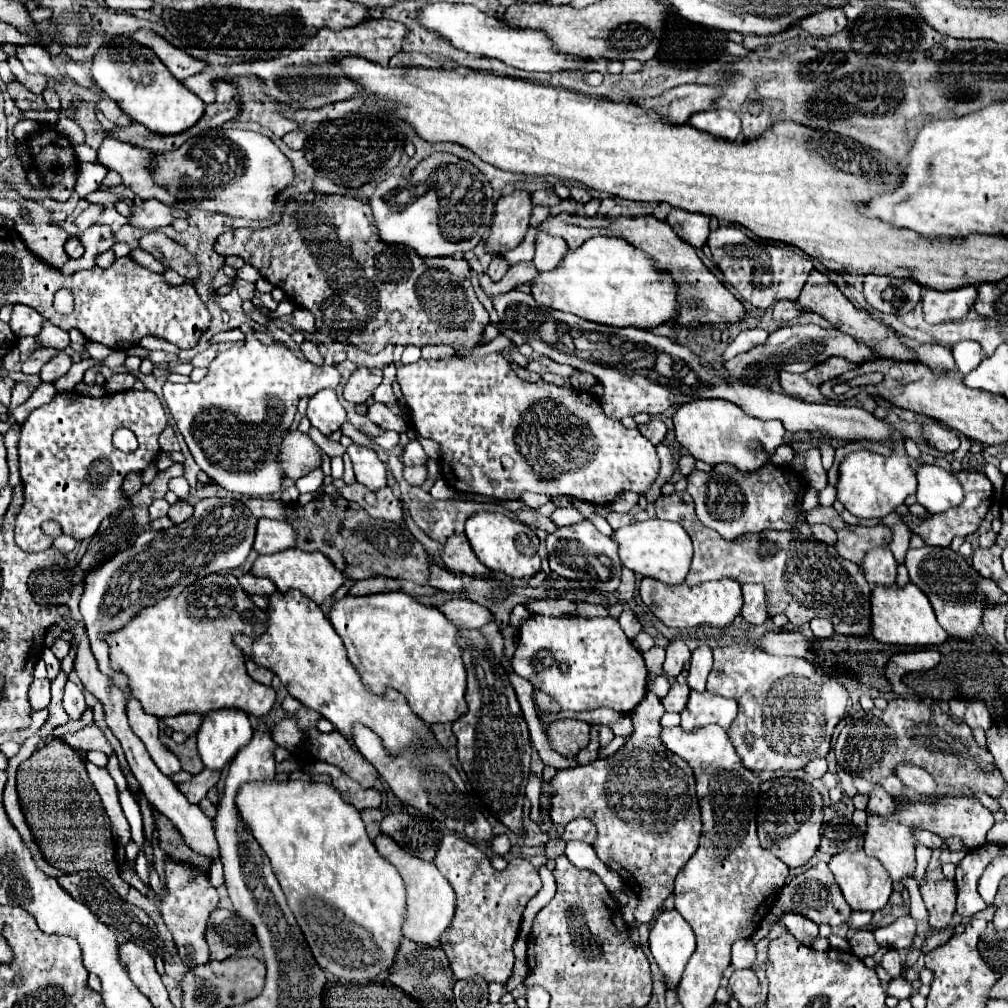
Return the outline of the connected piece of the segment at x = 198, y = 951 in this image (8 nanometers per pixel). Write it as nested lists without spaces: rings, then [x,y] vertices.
[[[166,859],[166,887],[168,889],[164,891],[164,897],[158,903],[158,907],[160,907],[162,919],[166,921],[168,929],[174,935],[174,943],[178,947],[180,959],[186,965],[190,965],[190,955],[192,955],[194,965],[202,965],[210,959],[208,945],[204,941],[204,929],[210,913],[218,903],[216,889],[210,885],[208,875],[200,873],[200,869],[192,869],[190,865],[184,865],[184,863],[174,863],[170,859]]]

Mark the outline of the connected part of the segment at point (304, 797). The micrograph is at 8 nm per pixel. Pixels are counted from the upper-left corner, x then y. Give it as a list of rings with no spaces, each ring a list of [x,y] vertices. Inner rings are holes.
[[[272,781],[272,785],[244,785],[244,789],[240,789],[240,797],[236,797],[236,805],[240,805],[240,815],[248,821],[248,825],[252,825],[252,833],[256,833],[256,841],[260,841],[260,847],[268,853],[270,863],[272,863],[272,871],[286,895],[288,907],[294,913],[318,965],[334,979],[338,979],[340,983],[358,983],[358,985],[366,985],[366,983],[382,983],[386,981],[398,949],[400,949],[400,941],[404,937],[402,927],[406,921],[406,889],[404,889],[404,881],[400,877],[400,873],[396,871],[394,865],[390,865],[384,857],[380,857],[380,853],[376,851],[374,843],[368,839],[368,833],[364,829],[362,817],[360,813],[348,805],[340,793],[328,785],[328,783],[302,783],[302,781],[288,781],[288,783],[278,783]]]

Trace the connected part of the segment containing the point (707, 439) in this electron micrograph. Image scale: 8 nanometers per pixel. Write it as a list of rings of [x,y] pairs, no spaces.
[[[696,399],[692,403],[682,405],[672,419],[676,439],[682,447],[690,451],[690,455],[708,465],[730,463],[740,471],[760,469],[780,445],[812,441],[812,433],[808,431],[788,433],[780,421],[762,421],[758,417],[746,415],[738,405],[728,403],[724,399]]]

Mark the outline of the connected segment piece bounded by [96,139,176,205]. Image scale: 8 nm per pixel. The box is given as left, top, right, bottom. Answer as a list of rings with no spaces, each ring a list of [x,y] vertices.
[[[104,139],[102,145],[96,149],[96,153],[98,153],[98,161],[106,169],[116,171],[122,177],[122,183],[142,199],[156,197],[158,201],[168,205],[176,201],[176,197],[172,197],[164,187],[158,187],[152,181],[148,173],[152,153],[148,153],[146,149],[138,149],[116,139]]]

